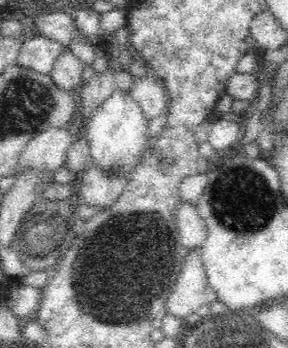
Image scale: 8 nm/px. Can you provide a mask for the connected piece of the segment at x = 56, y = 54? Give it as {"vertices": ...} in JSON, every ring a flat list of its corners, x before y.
{"vertices":[[33,31,20,46,16,63,49,75,57,59,67,50,64,44]]}

